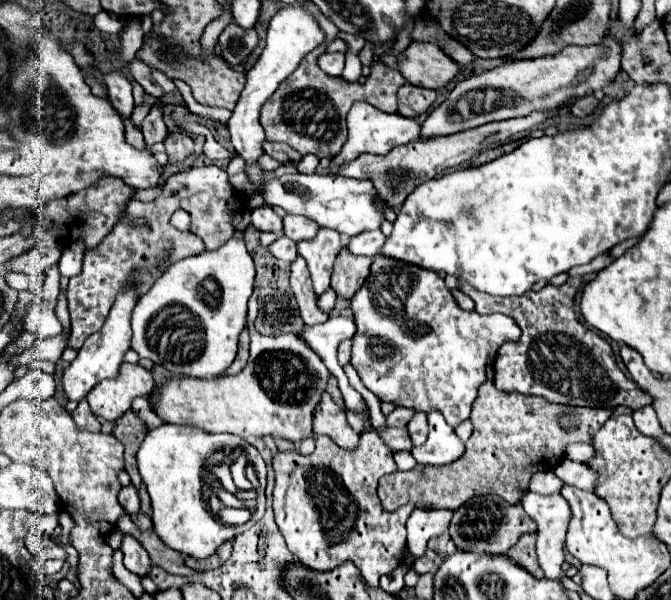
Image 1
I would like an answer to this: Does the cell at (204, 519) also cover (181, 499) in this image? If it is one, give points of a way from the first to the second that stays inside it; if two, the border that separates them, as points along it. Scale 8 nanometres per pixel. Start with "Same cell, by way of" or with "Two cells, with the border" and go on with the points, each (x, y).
Same cell, by way of (192, 510)

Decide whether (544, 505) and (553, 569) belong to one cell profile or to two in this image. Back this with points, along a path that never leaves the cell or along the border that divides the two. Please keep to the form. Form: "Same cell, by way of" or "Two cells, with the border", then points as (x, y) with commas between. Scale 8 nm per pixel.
Same cell, by way of (547, 531), (553, 549)

